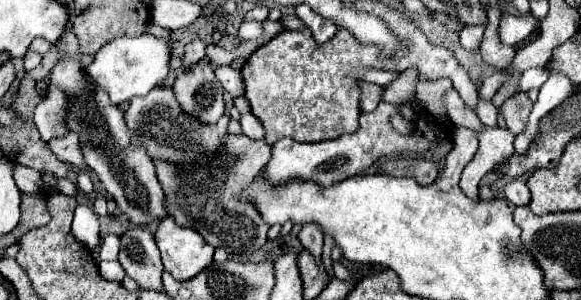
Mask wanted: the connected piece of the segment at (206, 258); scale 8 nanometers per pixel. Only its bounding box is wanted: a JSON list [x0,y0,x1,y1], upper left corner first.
[155,217,215,281]

